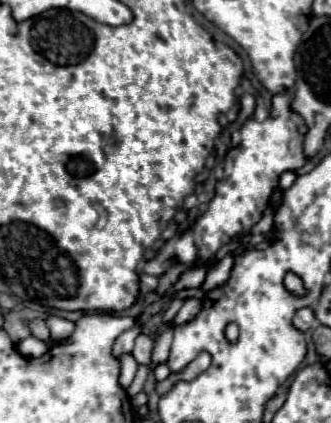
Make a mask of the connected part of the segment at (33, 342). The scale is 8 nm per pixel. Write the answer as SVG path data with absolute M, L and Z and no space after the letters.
M25 338L23 342L19 342L17 350L19 350L23 356L39 358L39 356L43 356L49 348L47 348L45 342L41 342L41 340L37 340L37 338Z

